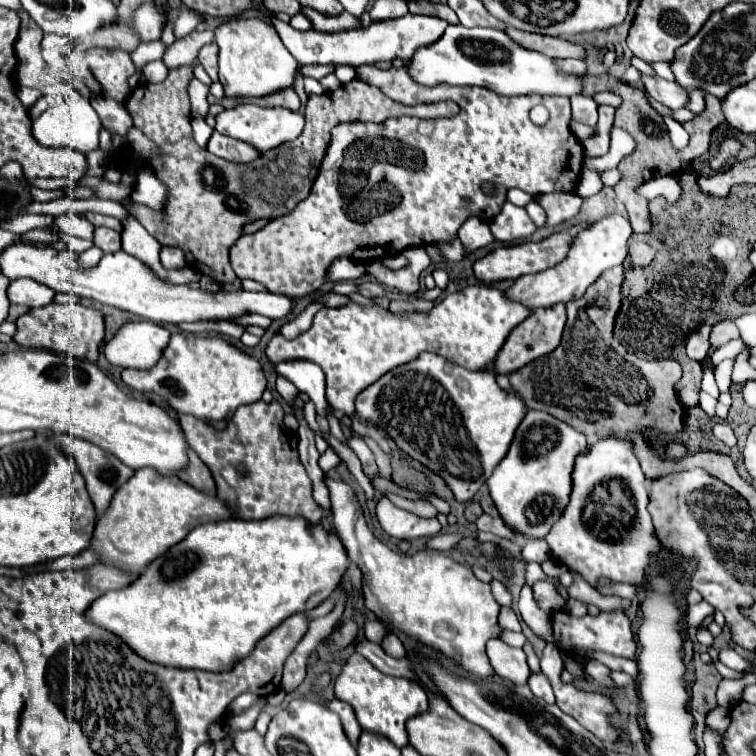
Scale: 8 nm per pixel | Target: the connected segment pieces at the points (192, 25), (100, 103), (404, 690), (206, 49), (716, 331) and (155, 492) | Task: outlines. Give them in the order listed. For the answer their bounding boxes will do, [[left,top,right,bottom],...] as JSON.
[[175,8,203,36],[93,96,131,136],[335,654,429,748],[197,44,217,80],[711,319,739,346],[91,468,231,572]]

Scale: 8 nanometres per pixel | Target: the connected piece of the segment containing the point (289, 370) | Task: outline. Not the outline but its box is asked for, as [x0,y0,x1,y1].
[275,360,327,416]

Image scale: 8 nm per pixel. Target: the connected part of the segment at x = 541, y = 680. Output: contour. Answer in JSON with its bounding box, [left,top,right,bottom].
[527,672,555,704]

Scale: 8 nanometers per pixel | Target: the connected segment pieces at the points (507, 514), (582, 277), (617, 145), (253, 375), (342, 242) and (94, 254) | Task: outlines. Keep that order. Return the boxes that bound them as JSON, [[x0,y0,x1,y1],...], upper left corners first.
[[487,410,585,538],[505,214,633,310],[585,128,635,170],[121,334,267,423],[231,64,583,298],[79,246,103,270]]

